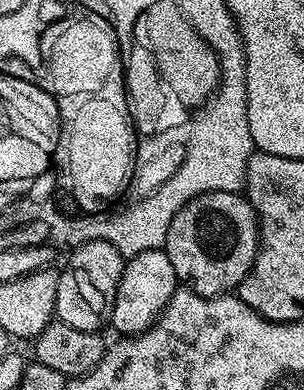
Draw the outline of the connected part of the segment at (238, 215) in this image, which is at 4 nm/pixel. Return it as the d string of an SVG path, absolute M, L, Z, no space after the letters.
M209 192L189 200L173 216L165 249L176 279L186 289L217 298L238 291L253 268L260 241L259 215L242 193Z

